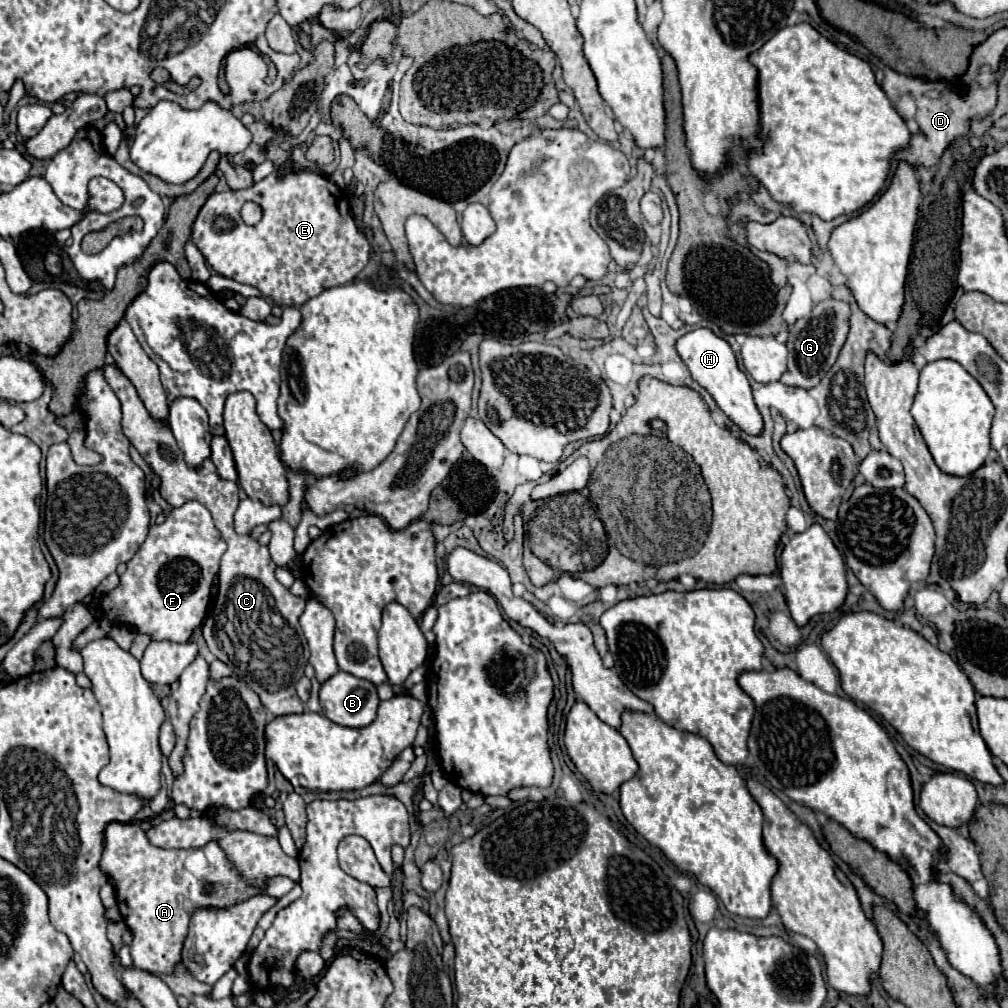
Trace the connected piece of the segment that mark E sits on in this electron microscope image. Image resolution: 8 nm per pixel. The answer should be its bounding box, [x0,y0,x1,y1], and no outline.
[192,170,370,306]

